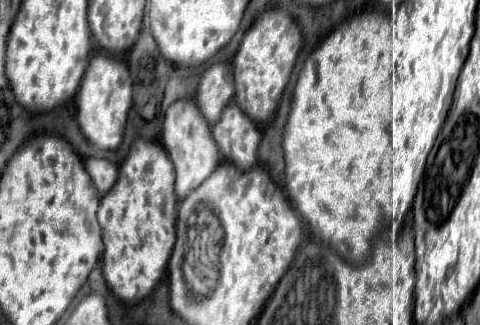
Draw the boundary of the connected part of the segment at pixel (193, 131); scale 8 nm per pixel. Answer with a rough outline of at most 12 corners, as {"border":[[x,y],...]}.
{"border":[[193,99],[167,109],[161,143],[187,197],[221,161]]}

